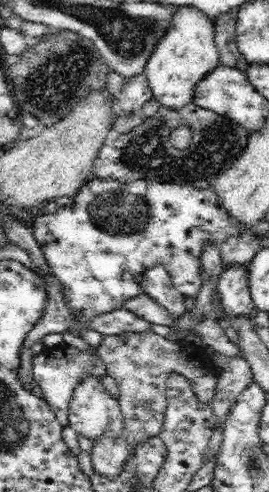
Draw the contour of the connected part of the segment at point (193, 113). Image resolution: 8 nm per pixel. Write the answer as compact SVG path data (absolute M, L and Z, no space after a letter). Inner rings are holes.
M193 101L176 107L162 105L151 117L144 117L142 123L129 133L121 133L117 138L112 137L105 143L95 161L93 176L118 178L123 182L135 178L155 178L159 181L189 182L199 188L207 188L212 186L220 173L227 171L239 161L239 157L242 157L243 151L247 149L250 133L251 131L241 121L199 107ZM179 128L187 129L189 133L189 145L183 150L174 149L170 143L170 137Z

